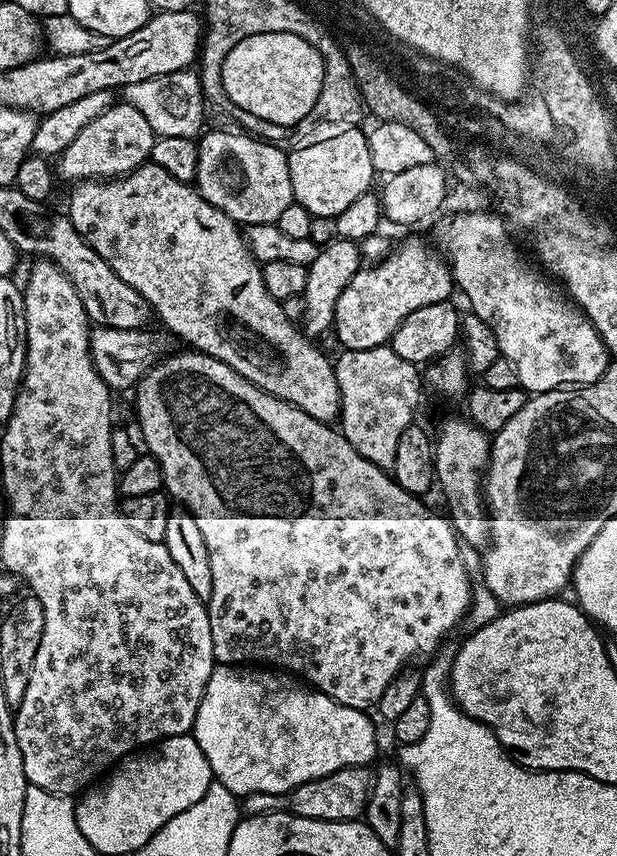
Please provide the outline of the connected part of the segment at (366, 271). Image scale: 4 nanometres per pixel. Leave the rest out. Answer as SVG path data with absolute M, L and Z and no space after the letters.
M408 244L405 248L389 251L373 268L361 267L350 278L350 286L342 290L336 299L336 323L334 333L340 339L340 348L370 350L385 347L391 341L394 330L402 326L406 314L414 314L421 306L442 302L454 292L452 269L439 251L424 244Z

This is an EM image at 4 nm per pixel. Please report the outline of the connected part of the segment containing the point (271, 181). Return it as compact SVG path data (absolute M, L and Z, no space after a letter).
M208 132L199 137L196 191L241 226L274 224L278 214L294 203L285 149L263 144L255 135L240 132Z

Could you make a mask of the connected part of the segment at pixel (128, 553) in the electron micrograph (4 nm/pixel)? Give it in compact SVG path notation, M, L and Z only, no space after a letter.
M111 504L106 509L106 514L102 514L94 530L68 540L68 544L54 546L54 550L48 551L42 557L42 563L44 565L41 568L39 563L32 563L19 577L21 581L32 587L29 588L31 595L36 596L38 602L42 602L44 625L42 642L38 642L38 654L34 654L34 670L30 670L30 682L26 685L26 694L22 694L22 702L14 708L18 750L22 750L22 766L26 770L26 778L31 787L53 792L56 796L72 798L83 793L93 782L99 781L125 756L131 756L137 750L159 744L160 741L171 736L189 735L196 723L198 706L202 702L202 694L206 690L206 682L210 678L216 659L210 638L210 618L205 601L200 600L198 594L194 594L194 590L190 590L182 570L178 570L174 558L170 558L170 550L166 550L163 543L150 542L147 538L142 538L142 534L138 534L138 530L130 526L130 522L116 504Z

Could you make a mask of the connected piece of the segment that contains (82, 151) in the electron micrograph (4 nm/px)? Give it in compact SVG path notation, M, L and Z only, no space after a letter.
M125 102L113 103L94 122L78 130L78 138L66 146L58 158L58 172L71 182L81 180L110 180L139 168L152 155L154 135L150 124L134 106Z

